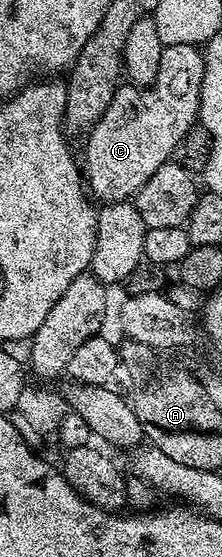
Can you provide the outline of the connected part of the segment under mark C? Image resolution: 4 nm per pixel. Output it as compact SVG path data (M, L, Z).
M170 44L164 48L162 52L162 64L158 64L158 76L150 85L143 88L131 84L121 84L116 87L114 96L110 100L110 108L106 108L106 112L102 112L102 116L92 125L90 133L87 135L88 147L84 150L84 158L82 154L82 173L87 189L90 191L93 199L99 200L101 203L110 202L126 202L129 201L138 192L138 188L142 188L142 184L146 184L146 180L150 180L150 176L154 176L154 172L158 172L158 168L162 168L162 164L166 164L179 151L180 141L186 136L186 132L190 132L190 128L197 125L200 117L200 93L202 92L202 76L204 75L204 55L199 45L191 46L190 44Z

